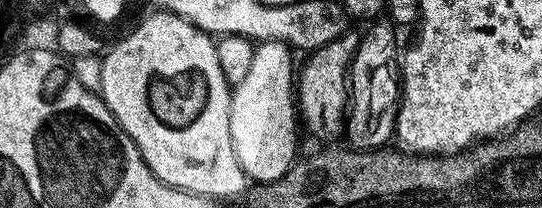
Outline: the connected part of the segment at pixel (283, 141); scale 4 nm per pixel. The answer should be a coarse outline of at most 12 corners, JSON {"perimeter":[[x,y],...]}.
{"perimeter":[[261,41],[230,94],[228,130],[247,181],[299,155],[290,45]]}

